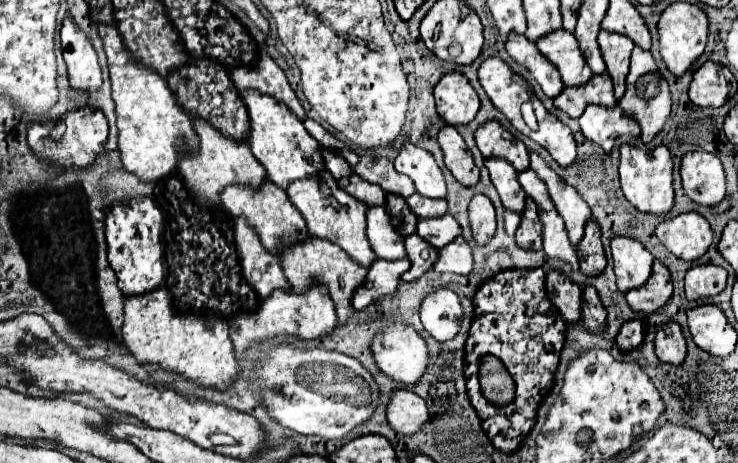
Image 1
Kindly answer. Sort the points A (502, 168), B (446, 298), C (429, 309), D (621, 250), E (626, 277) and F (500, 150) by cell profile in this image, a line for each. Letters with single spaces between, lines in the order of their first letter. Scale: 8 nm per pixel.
A
B C
D E
F

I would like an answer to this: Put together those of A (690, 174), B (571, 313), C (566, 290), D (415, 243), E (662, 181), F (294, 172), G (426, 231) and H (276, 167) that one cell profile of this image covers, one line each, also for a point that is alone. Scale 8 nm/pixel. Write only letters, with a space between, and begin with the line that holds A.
A
B C
D
E
F H
G

